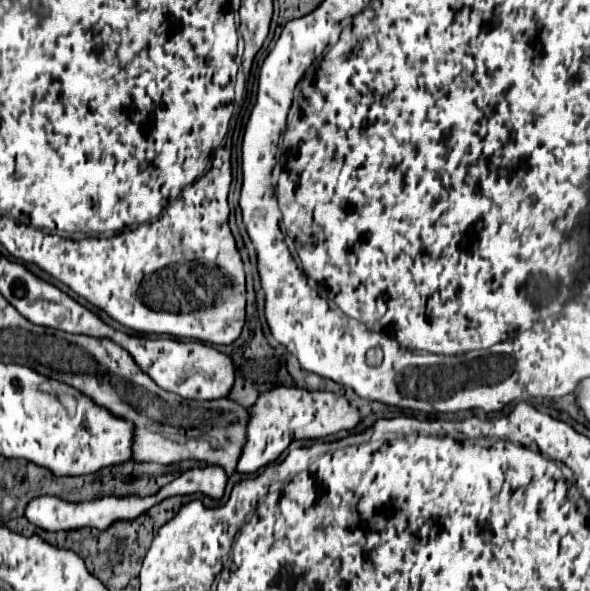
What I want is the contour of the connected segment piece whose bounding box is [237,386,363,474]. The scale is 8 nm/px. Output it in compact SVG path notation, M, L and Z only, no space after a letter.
M273 388L263 392L257 404L251 408L251 420L247 428L247 444L239 458L237 470L253 474L259 468L275 462L293 440L319 440L341 430L353 430L361 424L361 412L347 402L345 396L333 392L309 392L303 388Z

